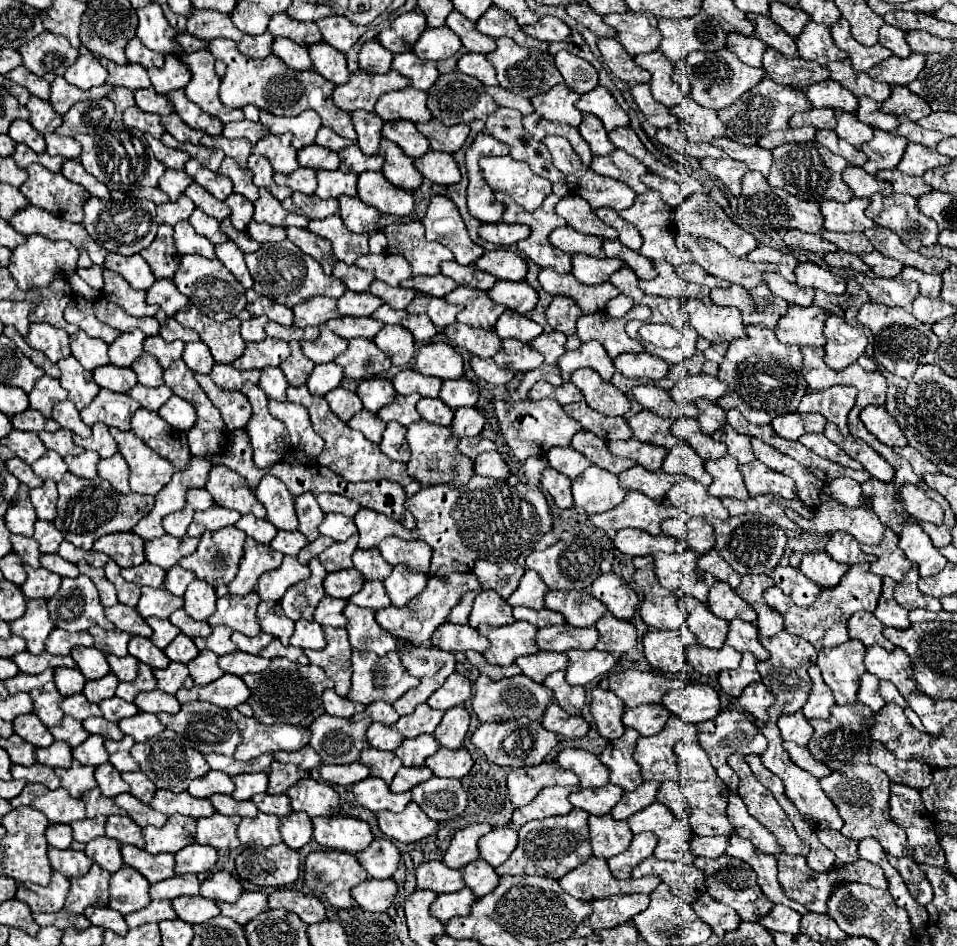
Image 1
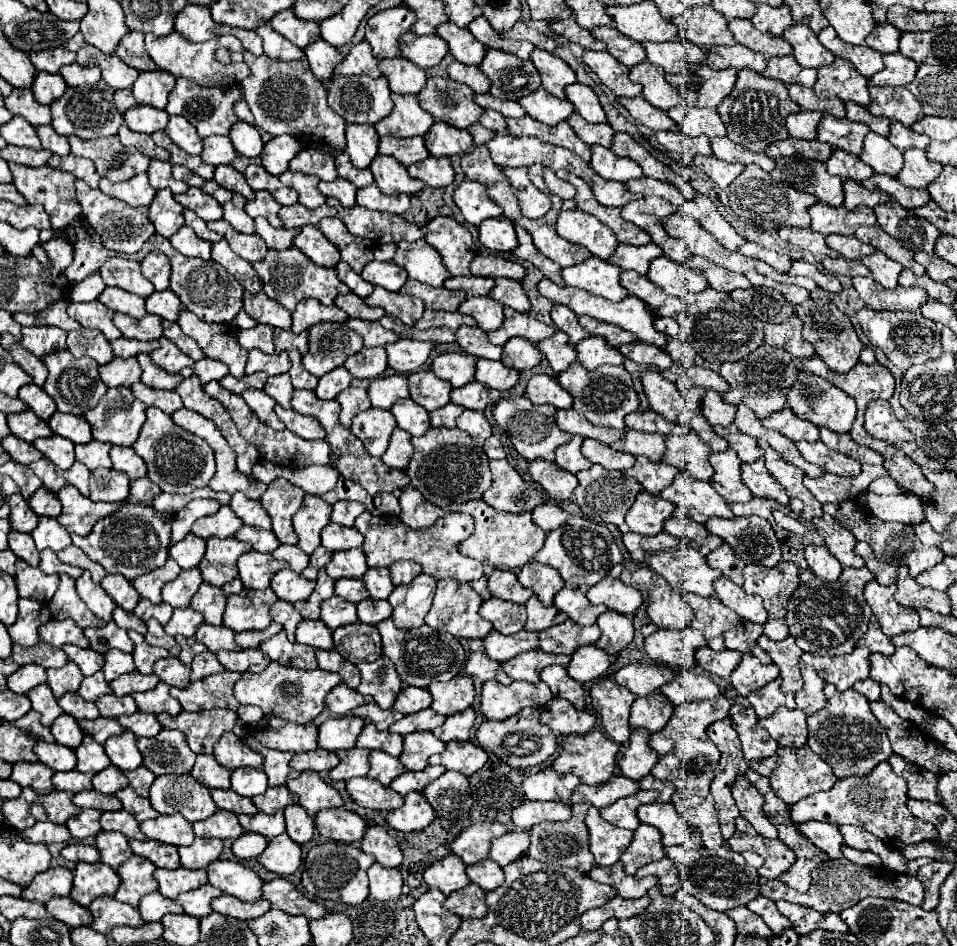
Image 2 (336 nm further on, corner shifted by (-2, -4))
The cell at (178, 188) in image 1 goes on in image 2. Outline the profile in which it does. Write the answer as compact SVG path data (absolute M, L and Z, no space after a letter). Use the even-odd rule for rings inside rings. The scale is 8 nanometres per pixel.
M151 160L151 166L147 170L149 182L155 190L167 188L173 184L173 176L171 176L171 162L161 162L161 160Z

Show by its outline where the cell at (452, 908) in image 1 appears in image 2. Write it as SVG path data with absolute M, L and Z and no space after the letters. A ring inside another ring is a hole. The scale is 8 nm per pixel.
M469 884L461 890L455 890L451 896L447 896L443 904L449 912L465 918L483 918L487 914L485 906L485 892L477 884Z

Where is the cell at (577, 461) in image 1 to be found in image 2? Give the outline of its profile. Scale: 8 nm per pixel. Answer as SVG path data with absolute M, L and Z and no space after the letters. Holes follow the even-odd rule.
M573 436L573 440L571 440L569 444L559 446L559 450L557 450L557 460L555 460L555 462L557 462L563 470L567 470L567 472L571 472L571 474L577 474L579 470L587 470L587 468L593 466L593 464L581 454L581 442L583 442L581 436Z

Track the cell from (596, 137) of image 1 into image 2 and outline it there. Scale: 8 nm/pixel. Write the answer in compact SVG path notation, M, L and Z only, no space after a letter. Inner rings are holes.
M573 112L567 118L569 126L575 130L575 134L589 146L593 144L601 144L605 148L611 148L611 140L613 140L613 128L609 124L589 124L587 120L583 120L583 116L579 116L577 112Z

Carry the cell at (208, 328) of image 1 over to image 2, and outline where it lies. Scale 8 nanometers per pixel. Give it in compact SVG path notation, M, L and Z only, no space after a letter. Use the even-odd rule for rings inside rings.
M181 310L177 324L181 326L183 334L191 336L203 348L207 358L225 362L235 378L245 376L247 350L243 350L237 342L237 326L199 322L199 318L195 318L195 314L191 314L189 310Z

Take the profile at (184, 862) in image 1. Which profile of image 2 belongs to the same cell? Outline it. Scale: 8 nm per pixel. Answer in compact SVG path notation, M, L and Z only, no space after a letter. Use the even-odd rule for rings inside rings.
M195 838L191 846L181 846L179 856L181 856L181 866L189 870L197 868L207 868L211 862L219 858L223 850L223 842L217 838Z

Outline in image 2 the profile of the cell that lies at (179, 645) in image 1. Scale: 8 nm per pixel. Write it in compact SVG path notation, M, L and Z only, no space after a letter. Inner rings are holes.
M177 636L175 640L177 640L177 644L181 646L181 654L179 654L179 660L181 660L185 666L189 666L189 664L191 664L191 660L193 660L193 656L195 656L195 654L199 654L199 652L205 652L205 650L207 650L203 644L195 642L195 638Z

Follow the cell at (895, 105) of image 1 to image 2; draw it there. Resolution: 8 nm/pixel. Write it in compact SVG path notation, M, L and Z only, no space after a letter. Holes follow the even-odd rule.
M869 86L871 104L867 110L873 116L885 116L889 120L911 126L923 118L923 108L907 88L879 88Z

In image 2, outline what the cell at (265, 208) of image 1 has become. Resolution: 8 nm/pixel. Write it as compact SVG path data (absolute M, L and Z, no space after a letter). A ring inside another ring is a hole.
M259 190L255 192L255 200L253 202L247 202L245 204L245 212L251 216L251 218L257 218L257 216L263 216L269 220L271 226L283 226L281 218L279 218L279 208L281 204L277 204L273 200L271 194L267 194L267 190Z

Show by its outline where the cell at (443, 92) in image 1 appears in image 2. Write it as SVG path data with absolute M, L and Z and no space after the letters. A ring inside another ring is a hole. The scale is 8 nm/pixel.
M429 78L425 88L417 94L417 100L435 120L455 128L469 128L483 114L483 108L473 100L473 90L451 78Z

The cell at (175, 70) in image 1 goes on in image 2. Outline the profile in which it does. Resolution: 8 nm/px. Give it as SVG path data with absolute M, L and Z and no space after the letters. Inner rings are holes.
M171 32L169 36L163 36L163 38L157 38L153 34L145 34L145 50L147 54L153 58L153 62L157 64L157 68L161 72L169 72L173 74L175 78L187 78L191 82L197 82L199 86L229 86L229 84L235 84L235 82L241 82L243 78L249 76L249 68L245 64L223 64L215 58L215 52L219 48L227 48L231 50L233 46L241 46L241 42L235 38L235 36L219 36L219 38L211 38L207 42L201 42L201 44L195 44L195 42L189 42L185 40L181 34L177 32Z

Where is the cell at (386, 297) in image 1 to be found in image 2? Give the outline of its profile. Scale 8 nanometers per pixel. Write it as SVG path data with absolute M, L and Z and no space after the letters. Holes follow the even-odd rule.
M375 286L373 294L365 300L367 306L381 306L387 314L395 314L407 326L413 326L423 314L423 302L415 296L403 296L399 292L389 292L381 286Z

